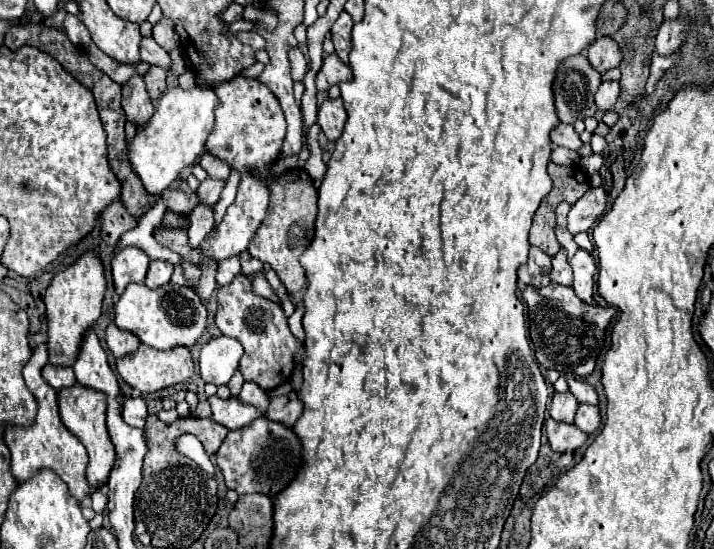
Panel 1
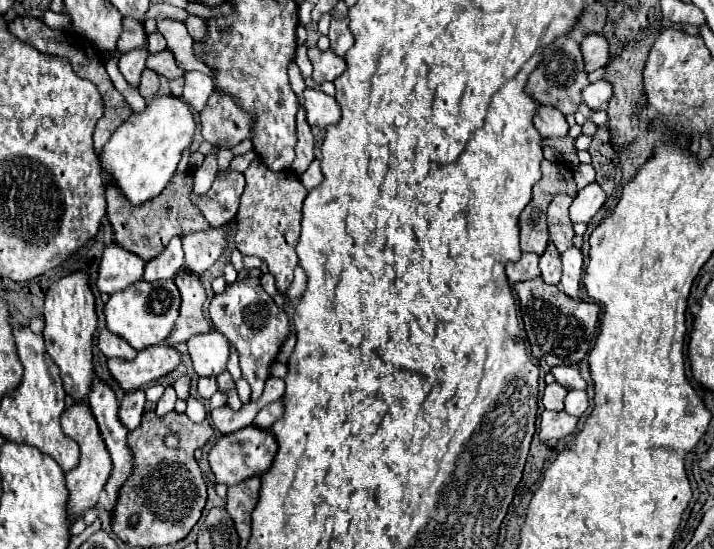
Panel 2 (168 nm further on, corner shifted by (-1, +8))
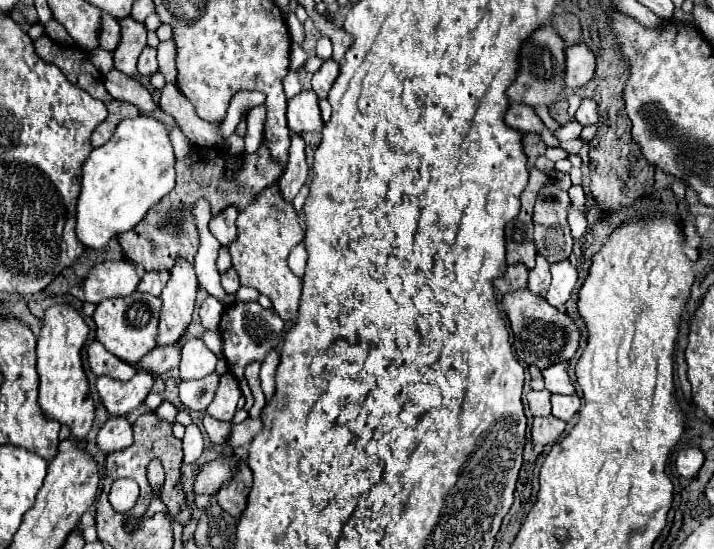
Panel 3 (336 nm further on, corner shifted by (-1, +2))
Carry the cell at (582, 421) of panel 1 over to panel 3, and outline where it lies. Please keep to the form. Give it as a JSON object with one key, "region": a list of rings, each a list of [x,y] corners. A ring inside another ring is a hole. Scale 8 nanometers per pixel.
{"region":[[[551,395],[551,415],[563,421],[569,421],[579,409],[577,395]]]}

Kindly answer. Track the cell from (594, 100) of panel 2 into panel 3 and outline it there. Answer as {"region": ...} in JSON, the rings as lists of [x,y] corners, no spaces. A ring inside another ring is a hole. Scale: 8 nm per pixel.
{"region":[[[583,99],[581,105],[579,105],[579,109],[577,109],[577,113],[575,113],[575,121],[585,127],[585,125],[595,125],[597,119],[599,119],[599,115],[597,115],[595,101]]]}

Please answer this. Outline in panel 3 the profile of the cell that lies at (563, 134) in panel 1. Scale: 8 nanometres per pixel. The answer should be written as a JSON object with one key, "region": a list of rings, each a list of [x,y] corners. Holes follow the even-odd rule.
{"region":[[[509,103],[509,109],[505,113],[505,123],[511,129],[517,129],[521,133],[537,133],[543,129],[543,121],[535,115],[533,107]]]}

